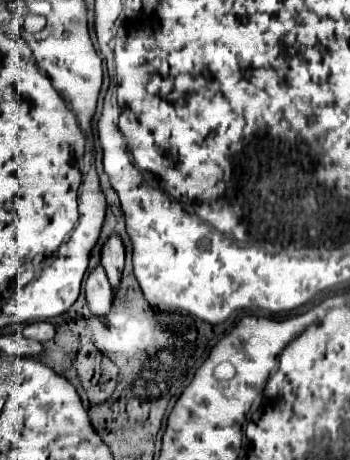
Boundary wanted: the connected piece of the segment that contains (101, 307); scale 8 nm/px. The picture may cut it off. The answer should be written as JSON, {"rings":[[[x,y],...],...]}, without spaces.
{"rings":[[[99,266],[95,272],[89,274],[85,282],[85,298],[91,314],[95,316],[105,316],[113,304],[113,292],[111,284],[105,276],[105,270]]]}

